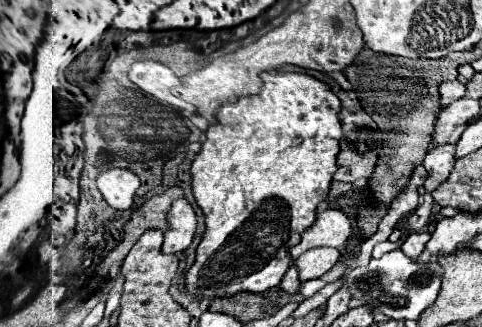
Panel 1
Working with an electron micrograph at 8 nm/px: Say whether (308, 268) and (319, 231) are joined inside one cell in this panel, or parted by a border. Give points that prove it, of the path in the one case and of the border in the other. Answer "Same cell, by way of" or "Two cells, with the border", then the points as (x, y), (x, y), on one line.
Two cells, with the border (294, 260), (297, 260), (303, 253), (309, 251), (309, 249), (314, 249), (317, 247), (336, 247), (337, 249), (343, 250)

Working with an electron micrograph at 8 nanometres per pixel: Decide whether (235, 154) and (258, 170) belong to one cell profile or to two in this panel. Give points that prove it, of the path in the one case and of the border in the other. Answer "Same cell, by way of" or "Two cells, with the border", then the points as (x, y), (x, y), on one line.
Same cell, by way of (249, 157)

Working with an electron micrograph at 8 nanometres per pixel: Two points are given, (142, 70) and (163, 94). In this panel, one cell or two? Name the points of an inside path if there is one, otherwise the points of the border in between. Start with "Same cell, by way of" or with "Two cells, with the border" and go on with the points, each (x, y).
Same cell, by way of (155, 85)

